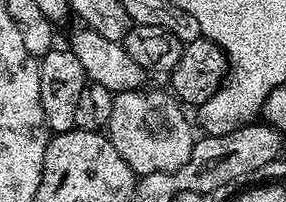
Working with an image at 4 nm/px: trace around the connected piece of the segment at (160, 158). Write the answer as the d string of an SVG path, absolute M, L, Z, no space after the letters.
M122 91L112 103L107 134L120 157L136 176L155 172L175 172L190 159L195 142L193 129L182 110L182 104L163 91Z

